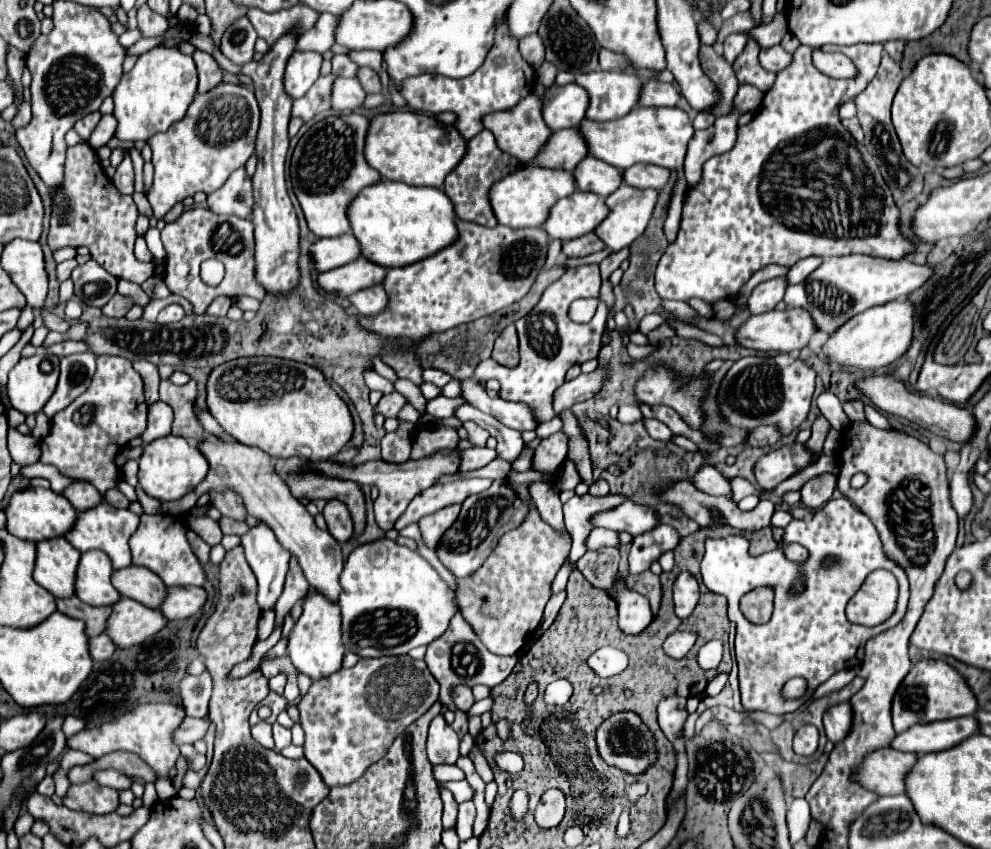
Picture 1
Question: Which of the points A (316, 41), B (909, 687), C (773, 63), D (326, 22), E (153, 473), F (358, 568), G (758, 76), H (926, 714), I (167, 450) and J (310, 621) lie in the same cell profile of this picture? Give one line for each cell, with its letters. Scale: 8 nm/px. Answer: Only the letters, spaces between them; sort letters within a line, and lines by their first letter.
A D
B H
C
E I
F
G
J

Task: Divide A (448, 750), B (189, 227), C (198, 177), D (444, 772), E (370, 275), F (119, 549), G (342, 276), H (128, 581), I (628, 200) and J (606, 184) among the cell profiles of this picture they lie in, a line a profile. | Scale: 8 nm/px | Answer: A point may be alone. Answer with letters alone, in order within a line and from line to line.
A
B
C
D
E G
F
H
I
J

